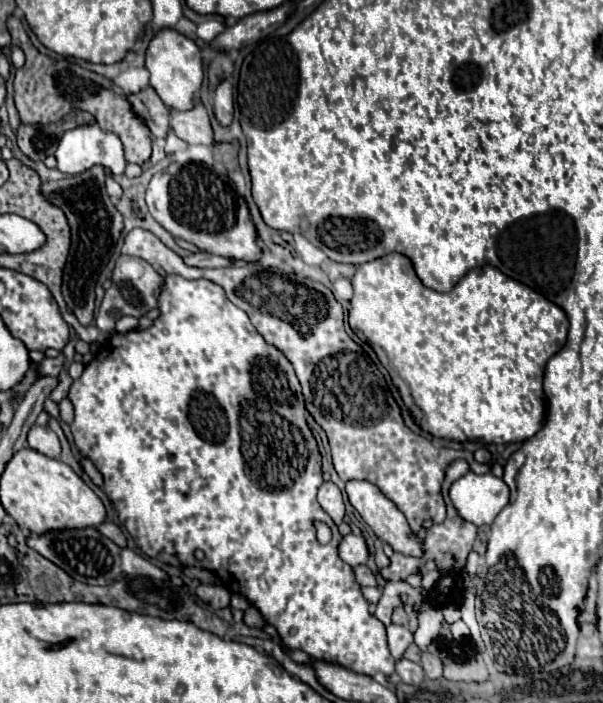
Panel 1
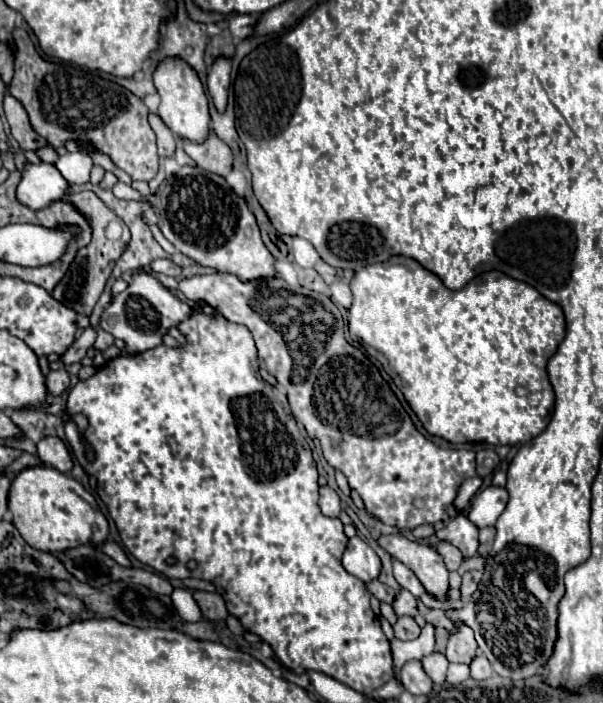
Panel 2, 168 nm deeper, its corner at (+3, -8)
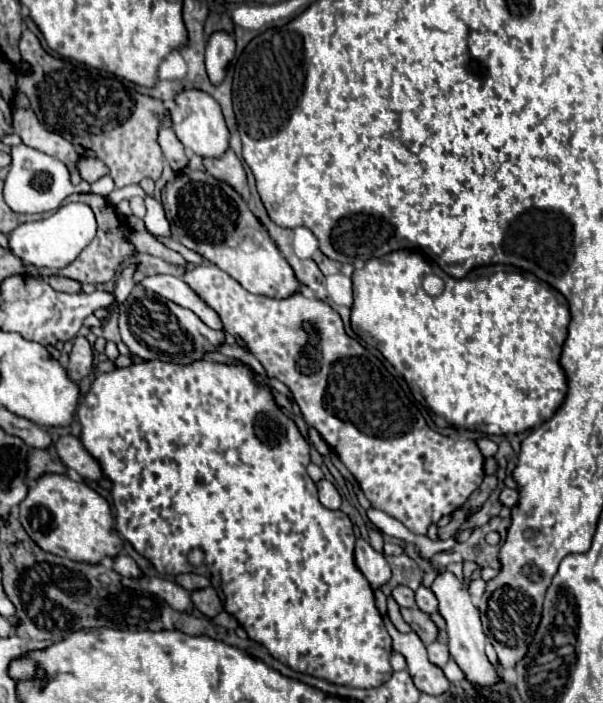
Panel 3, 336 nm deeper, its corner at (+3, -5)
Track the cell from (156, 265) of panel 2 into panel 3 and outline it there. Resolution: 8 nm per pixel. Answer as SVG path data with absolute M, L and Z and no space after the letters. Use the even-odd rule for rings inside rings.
M131 262L131 264L127 264L127 266L121 270L121 274L117 276L115 290L113 290L115 304L111 304L111 308L107 308L107 310L109 310L109 316L113 314L115 306L119 306L119 304L121 304L121 302L123 302L123 300L129 296L129 292L133 290L133 286L135 286L135 280L133 280L135 270L137 270L137 262Z

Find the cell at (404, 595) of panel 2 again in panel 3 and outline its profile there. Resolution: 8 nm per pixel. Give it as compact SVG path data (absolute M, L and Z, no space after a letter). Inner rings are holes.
M419 586L415 590L415 602L417 602L417 608L425 614L433 614L437 612L437 598L435 594L431 592L431 588L425 588L425 586Z

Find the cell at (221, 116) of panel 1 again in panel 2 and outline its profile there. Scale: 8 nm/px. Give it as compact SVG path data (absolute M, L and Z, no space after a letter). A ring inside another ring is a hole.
M217 57L207 75L207 89L209 95L213 97L217 111L225 111L227 105L227 89L231 83L229 73L231 73L231 61L227 57Z

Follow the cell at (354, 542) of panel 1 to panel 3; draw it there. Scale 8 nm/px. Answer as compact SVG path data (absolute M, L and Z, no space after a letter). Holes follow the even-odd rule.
M357 538L355 542L355 564L369 580L371 588L379 588L391 578L391 570L385 556L381 552L375 552L371 544L363 538Z

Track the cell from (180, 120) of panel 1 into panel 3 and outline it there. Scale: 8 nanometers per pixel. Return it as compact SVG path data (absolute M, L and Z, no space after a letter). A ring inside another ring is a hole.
M231 148L219 158L203 158L203 166L217 180L223 180L223 182L231 184L245 200L249 198L247 176L245 176L243 164L241 164L241 160L235 156L235 152Z

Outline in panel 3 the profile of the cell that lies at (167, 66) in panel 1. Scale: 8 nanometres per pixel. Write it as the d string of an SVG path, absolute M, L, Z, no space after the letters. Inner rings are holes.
M185 88L185 90L177 92L175 104L177 104L177 108L171 110L169 116L173 122L173 130L175 130L177 138L183 142L183 146L191 148L199 156L219 158L229 148L229 130L225 126L219 104L207 92L197 90L197 88Z

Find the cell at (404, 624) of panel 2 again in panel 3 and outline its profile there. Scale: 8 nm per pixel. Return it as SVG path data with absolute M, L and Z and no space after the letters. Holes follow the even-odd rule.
M401 608L401 616L411 626L411 630L423 640L425 646L429 646L437 638L437 626L419 608Z

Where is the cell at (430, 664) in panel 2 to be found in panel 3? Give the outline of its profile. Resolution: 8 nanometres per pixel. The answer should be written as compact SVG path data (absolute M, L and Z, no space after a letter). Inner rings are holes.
M433 642L433 644L429 644L429 646L427 646L427 654L429 654L429 660L431 660L435 666L439 666L439 668L443 668L443 666L447 664L447 660L449 660L449 648L447 648L447 644L443 644L443 642Z

